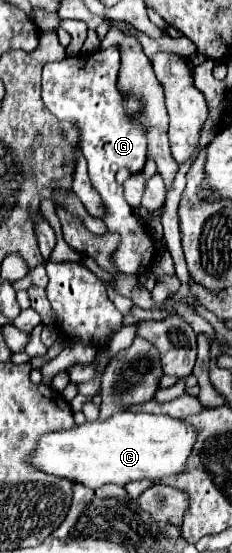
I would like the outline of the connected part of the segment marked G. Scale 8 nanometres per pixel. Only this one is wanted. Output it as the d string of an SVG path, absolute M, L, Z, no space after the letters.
M120 49L98 50L96 55L66 57L58 63L47 63L42 73L42 99L46 108L60 121L70 121L78 129L80 151L88 161L88 173L92 187L98 191L104 203L102 223L108 231L120 235L118 249L112 253L112 263L120 273L146 273L156 261L154 241L150 231L134 215L134 209L124 199L122 185L116 183L116 171L126 167L130 171L142 171L146 163L146 139L144 129L132 121L134 103L126 101L118 89L116 79L120 71Z

